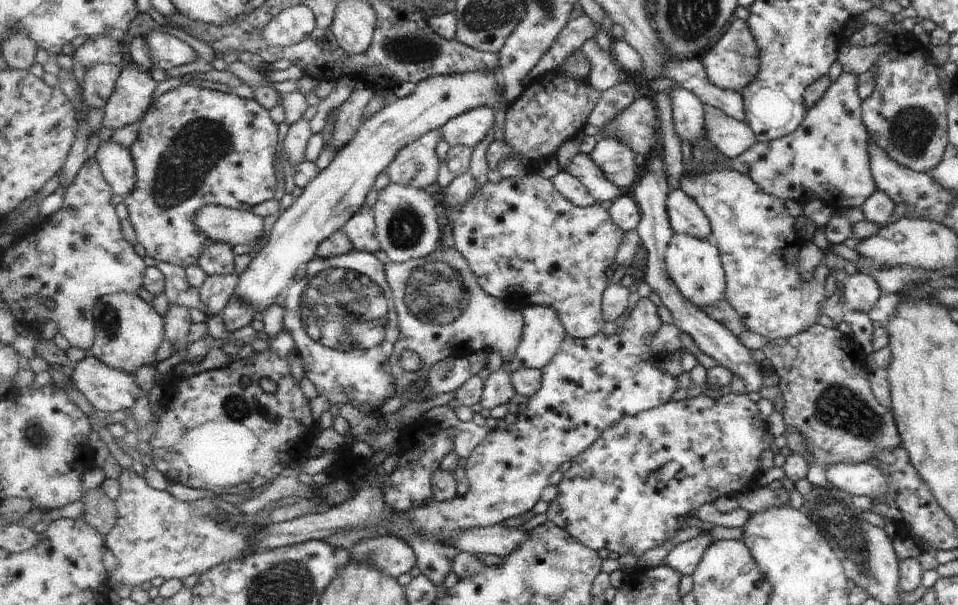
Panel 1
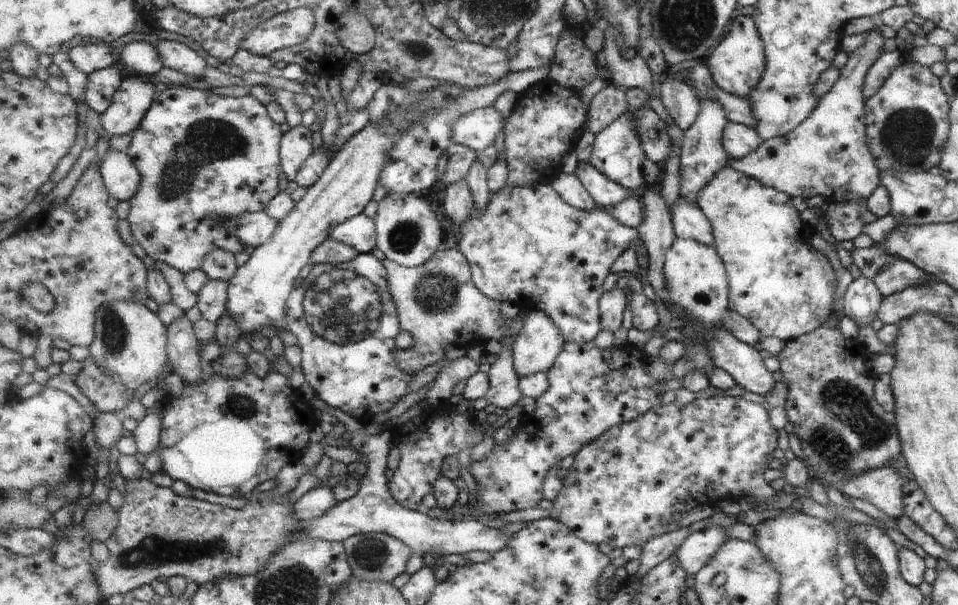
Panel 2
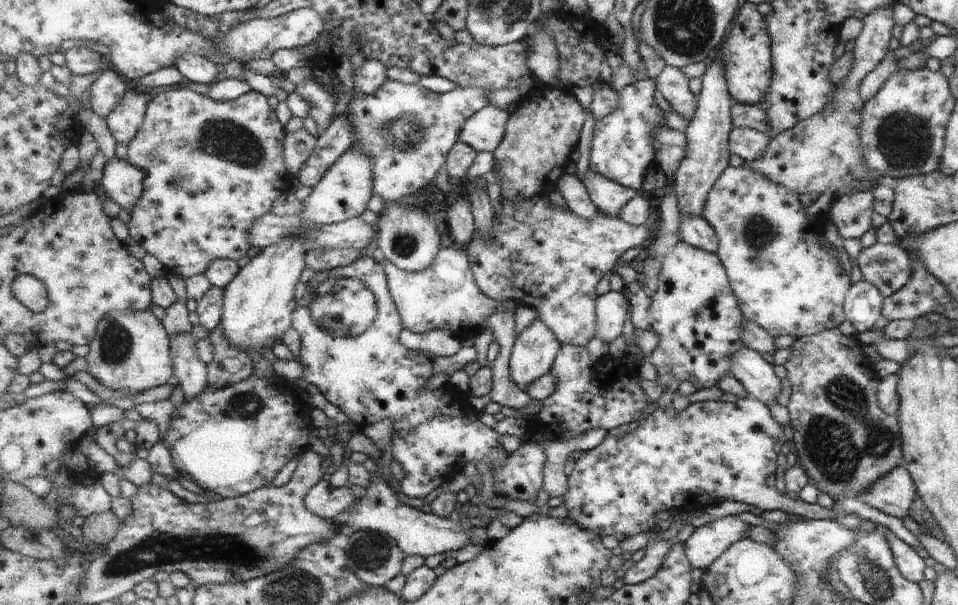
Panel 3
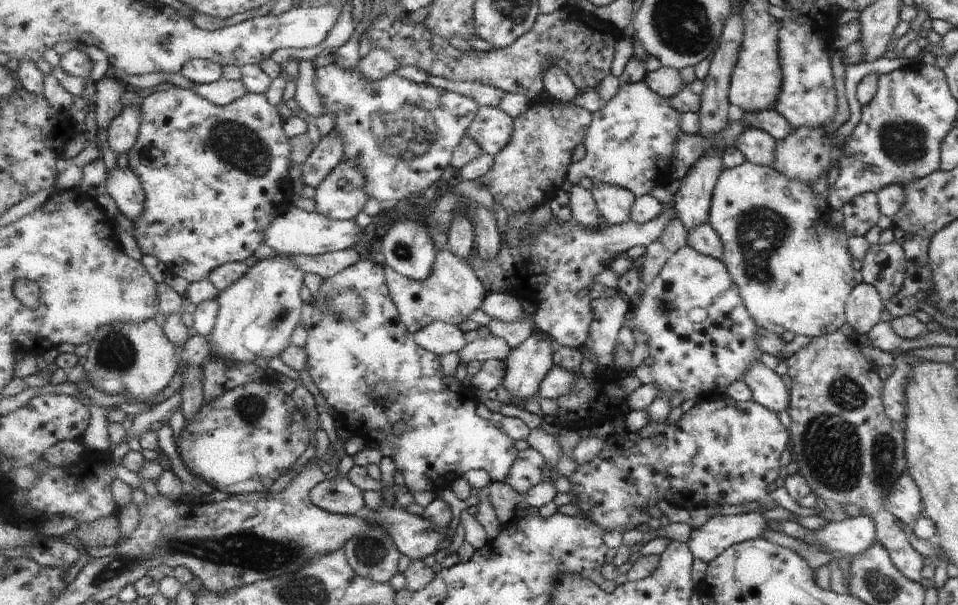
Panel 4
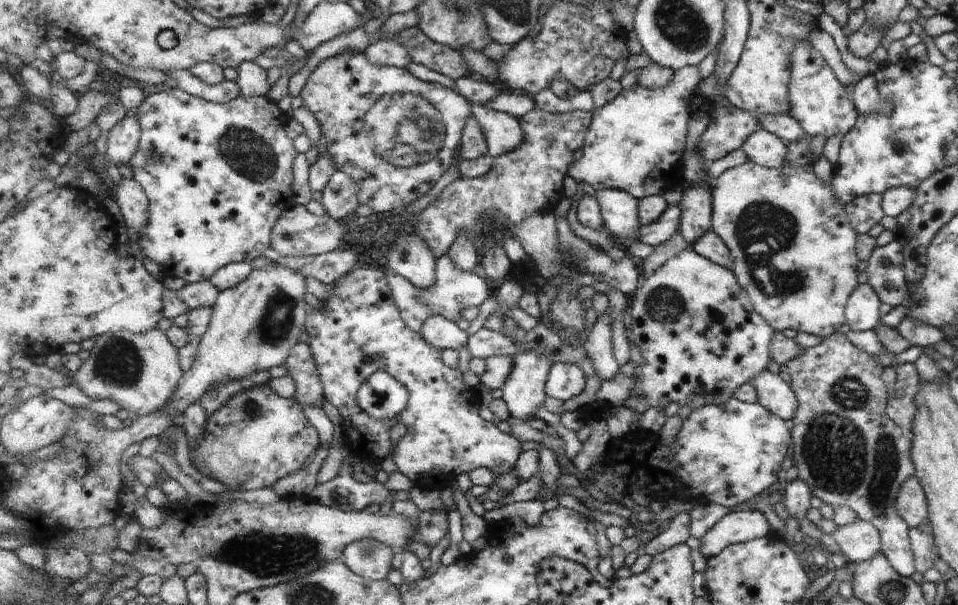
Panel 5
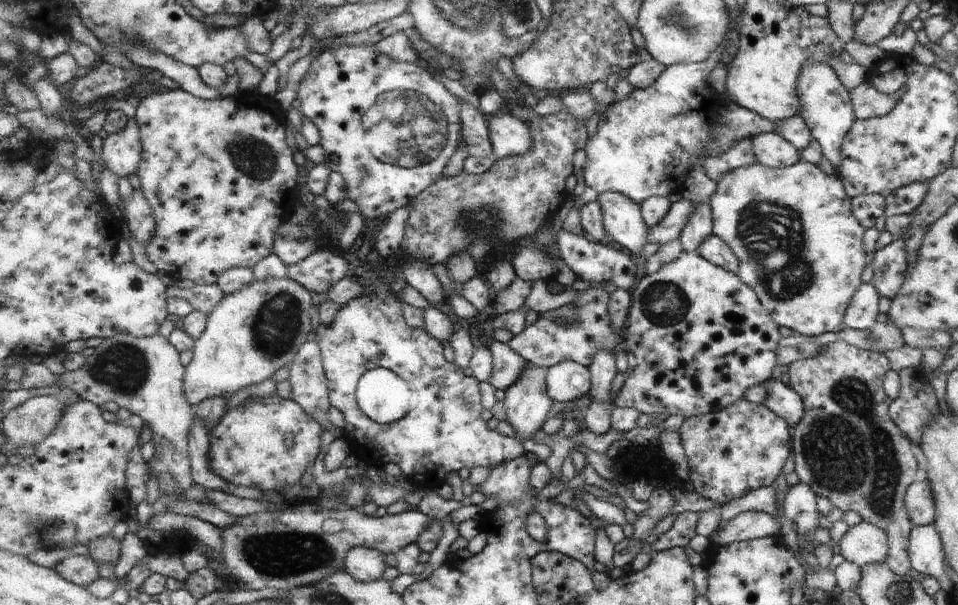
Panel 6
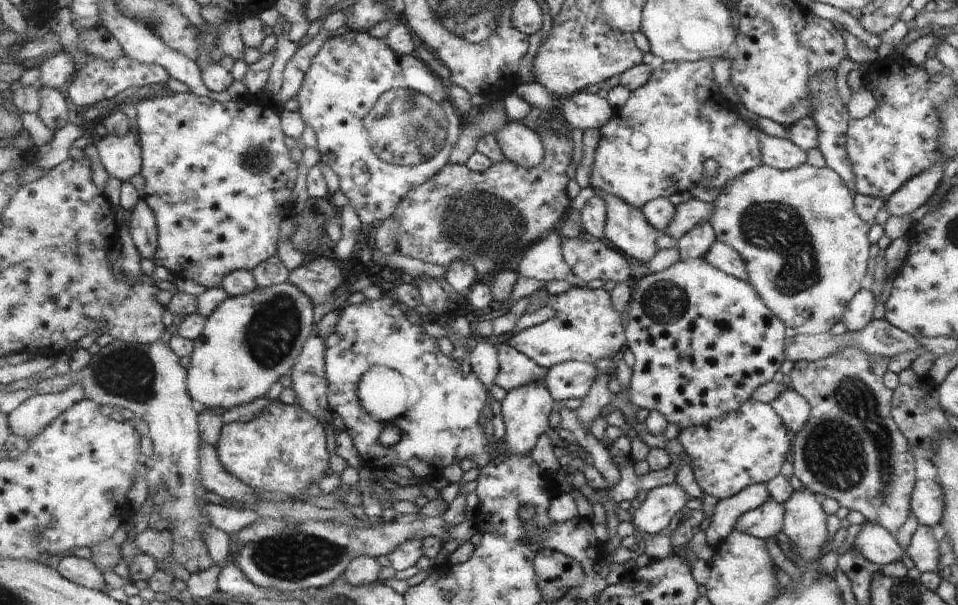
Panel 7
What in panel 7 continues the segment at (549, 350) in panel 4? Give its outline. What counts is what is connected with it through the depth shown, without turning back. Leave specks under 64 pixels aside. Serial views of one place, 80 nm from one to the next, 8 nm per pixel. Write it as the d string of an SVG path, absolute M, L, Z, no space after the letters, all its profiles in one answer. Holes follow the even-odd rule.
M533 381L519 388L507 392L506 397L501 402L504 424L506 426L505 450L508 454L527 454L530 453L537 444L541 435L550 430L549 416L555 410L551 392L546 387L545 382Z

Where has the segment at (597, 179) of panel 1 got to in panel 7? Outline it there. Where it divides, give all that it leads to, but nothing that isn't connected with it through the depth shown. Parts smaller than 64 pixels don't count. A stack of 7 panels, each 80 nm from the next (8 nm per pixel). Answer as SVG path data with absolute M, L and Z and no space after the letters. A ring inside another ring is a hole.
M600 191L607 207L606 239L624 255L649 262L658 252L655 242L661 236L639 207L614 194Z

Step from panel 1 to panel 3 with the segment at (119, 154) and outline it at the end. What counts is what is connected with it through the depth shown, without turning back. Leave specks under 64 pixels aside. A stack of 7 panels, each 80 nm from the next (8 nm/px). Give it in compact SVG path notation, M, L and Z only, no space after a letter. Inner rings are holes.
M114 158L105 168L102 184L112 203L132 213L135 204L143 196L144 174L127 160Z

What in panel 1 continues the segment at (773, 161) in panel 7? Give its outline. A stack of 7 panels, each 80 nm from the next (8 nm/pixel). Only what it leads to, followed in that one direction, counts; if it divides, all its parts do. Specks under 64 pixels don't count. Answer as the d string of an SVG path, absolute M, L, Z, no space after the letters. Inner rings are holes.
M705 105L705 128L708 139L722 155L731 160L745 154L758 138L749 123L728 115L720 108Z

